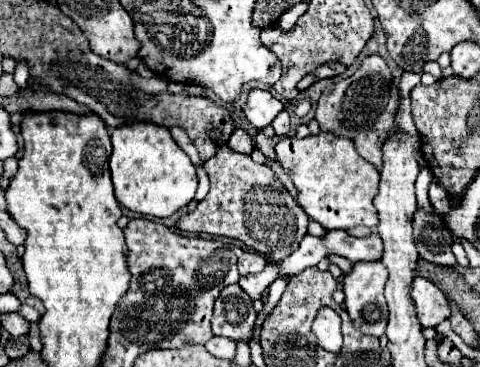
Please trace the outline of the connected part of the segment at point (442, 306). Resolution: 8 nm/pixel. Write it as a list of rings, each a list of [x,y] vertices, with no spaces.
[[[414,278],[412,300],[416,308],[416,318],[422,326],[438,326],[450,316],[450,302],[444,292],[426,278]]]

